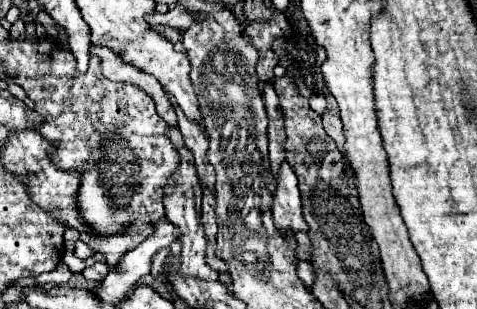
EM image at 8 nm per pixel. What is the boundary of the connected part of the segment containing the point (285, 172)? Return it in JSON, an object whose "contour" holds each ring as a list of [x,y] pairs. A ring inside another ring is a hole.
{"contour":[[[283,162],[277,176],[277,188],[273,194],[273,220],[281,232],[307,230],[301,216],[301,194],[297,188],[297,176],[293,168]]]}

